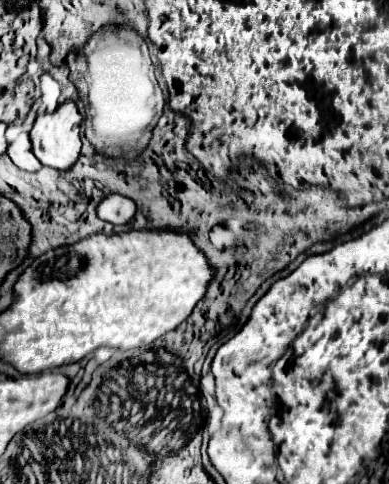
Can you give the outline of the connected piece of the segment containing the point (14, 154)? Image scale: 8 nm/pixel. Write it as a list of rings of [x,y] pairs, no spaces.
[[[21,133],[7,149],[7,155],[11,157],[11,161],[23,169],[23,171],[29,171],[29,173],[35,173],[39,171],[43,165],[39,163],[39,159],[33,155],[31,151],[31,141],[29,141],[29,135],[27,133]]]

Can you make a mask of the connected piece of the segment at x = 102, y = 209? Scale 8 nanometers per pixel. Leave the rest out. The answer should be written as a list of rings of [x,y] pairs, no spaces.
[[[113,193],[109,199],[103,199],[103,203],[99,203],[97,215],[113,225],[129,225],[135,215],[135,203],[123,195]]]

